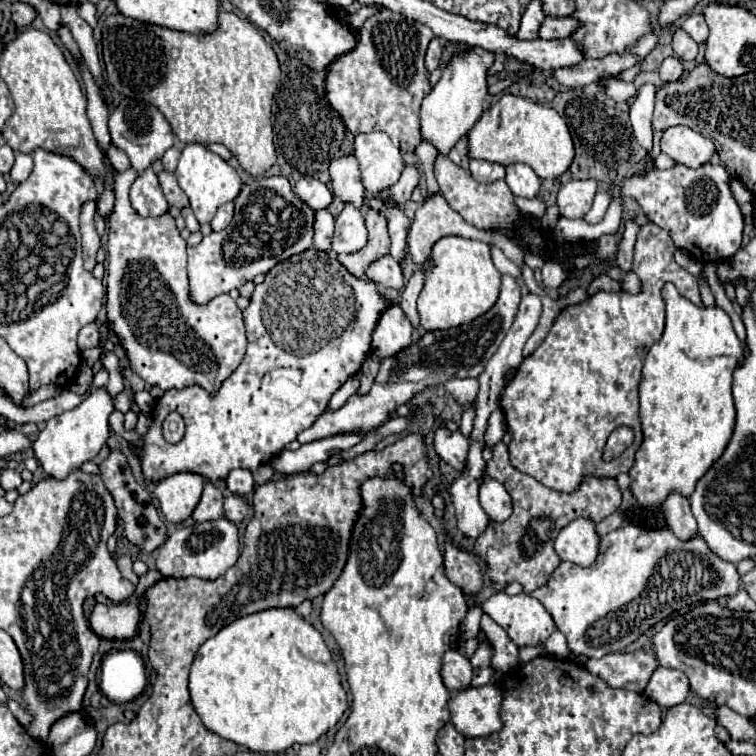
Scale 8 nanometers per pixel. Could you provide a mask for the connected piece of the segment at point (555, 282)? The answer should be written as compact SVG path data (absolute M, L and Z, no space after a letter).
M545 262L545 266L541 268L541 276L543 276L543 286L549 288L559 288L561 282L565 280L565 272L561 270L561 264L557 262Z

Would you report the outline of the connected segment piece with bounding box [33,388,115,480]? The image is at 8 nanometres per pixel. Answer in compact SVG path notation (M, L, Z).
M105 388L91 392L77 408L71 412L63 412L53 416L47 426L39 432L37 440L33 442L35 458L39 460L41 468L55 480L65 480L73 470L77 470L83 462L93 460L99 450L105 446L109 438L109 414L113 412L113 398Z

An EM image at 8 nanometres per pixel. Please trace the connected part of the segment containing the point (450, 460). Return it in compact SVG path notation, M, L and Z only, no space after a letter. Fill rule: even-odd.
M437 428L433 448L447 464L451 464L455 470L461 470L461 464L465 464L465 448L469 448L469 440L461 432Z

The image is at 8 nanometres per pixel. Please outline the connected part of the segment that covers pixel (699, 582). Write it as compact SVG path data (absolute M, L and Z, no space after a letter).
M633 522L603 536L599 546L599 556L589 568L581 568L571 562L563 562L549 578L549 582L537 588L531 596L539 598L543 606L553 616L557 630L567 636L571 654L585 654L589 658L601 658L611 652L621 652L625 646L635 642L653 624L665 620L669 614L681 608L689 608L697 602L717 600L723 596L733 596L739 590L739 572L731 562L721 560L705 540L695 534L689 540L679 540L667 526L665 528L645 528Z

